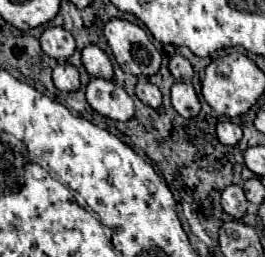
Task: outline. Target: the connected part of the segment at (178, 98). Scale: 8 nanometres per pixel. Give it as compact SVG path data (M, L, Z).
M175 81L171 87L171 103L181 117L193 117L199 113L201 105L195 89L187 81Z

